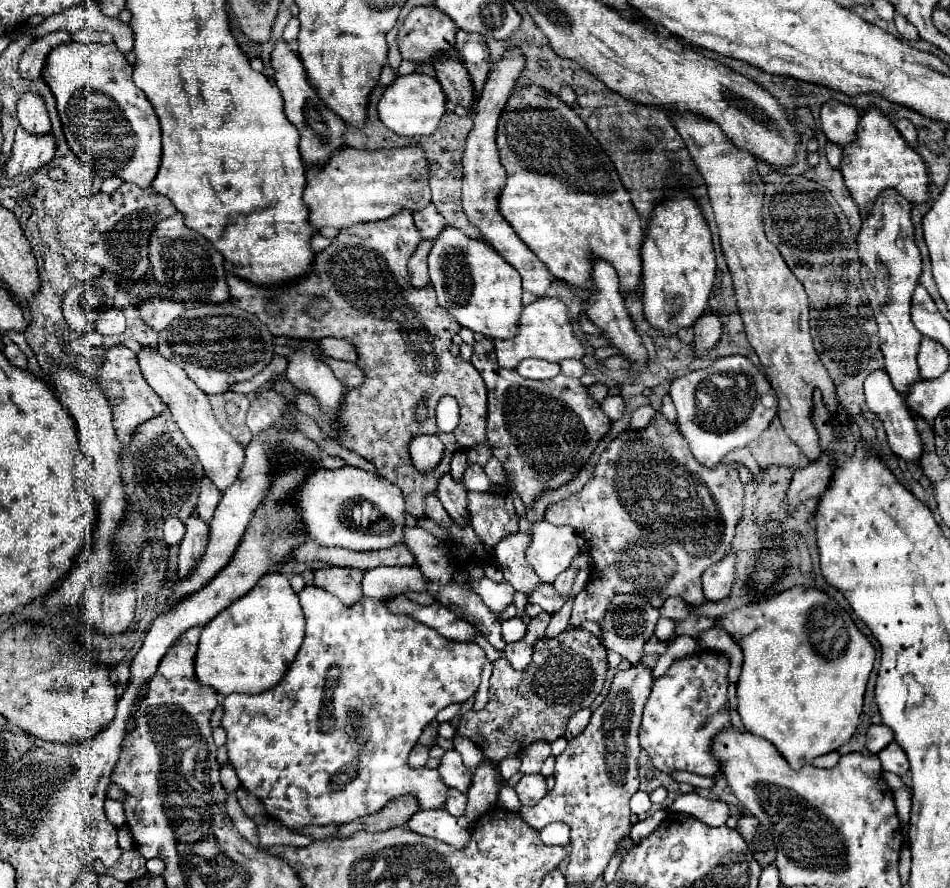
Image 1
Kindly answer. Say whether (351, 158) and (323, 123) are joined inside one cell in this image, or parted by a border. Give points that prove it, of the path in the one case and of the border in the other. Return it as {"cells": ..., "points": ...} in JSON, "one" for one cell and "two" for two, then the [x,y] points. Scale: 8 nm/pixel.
{"cells":"two","points":[[305,165],[324,164],[328,160],[328,157],[331,157],[331,154],[333,152],[336,152],[336,149],[339,149],[340,147],[344,146]]}

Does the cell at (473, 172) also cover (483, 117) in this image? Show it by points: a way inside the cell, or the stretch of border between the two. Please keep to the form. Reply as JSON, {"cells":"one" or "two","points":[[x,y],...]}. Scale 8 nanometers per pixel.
{"cells":"one","points":[[471,164]]}

